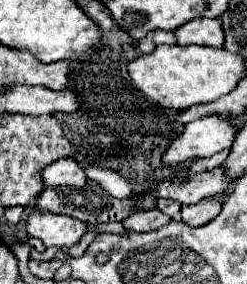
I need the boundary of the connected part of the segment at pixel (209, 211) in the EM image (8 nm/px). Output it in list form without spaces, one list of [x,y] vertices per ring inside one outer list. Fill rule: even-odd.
[[[201,199],[195,205],[183,205],[181,207],[181,221],[191,227],[201,227],[209,221],[213,221],[221,213],[221,201],[219,199]]]

